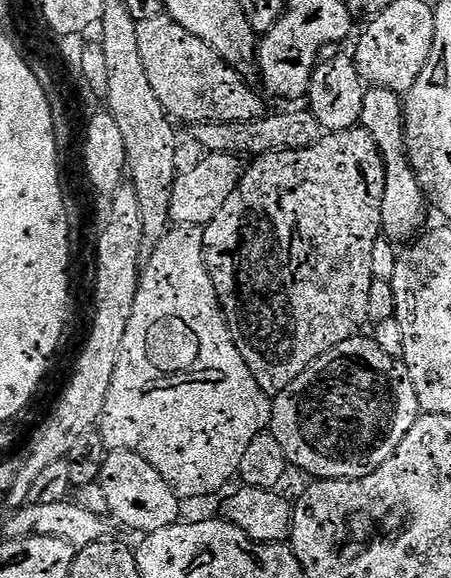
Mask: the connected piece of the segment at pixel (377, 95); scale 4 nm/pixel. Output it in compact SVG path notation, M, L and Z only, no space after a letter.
M380 86L369 87L363 98L361 125L368 129L375 145L382 154L386 170L386 186L382 204L382 234L392 244L407 243L420 226L420 204L422 193L416 181L412 164L409 162L408 147L404 134L404 107L399 93Z

